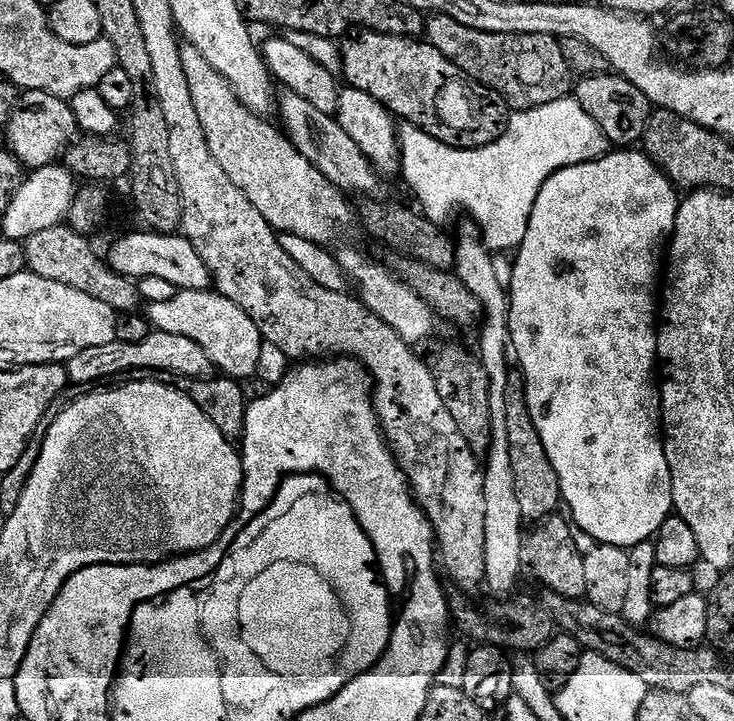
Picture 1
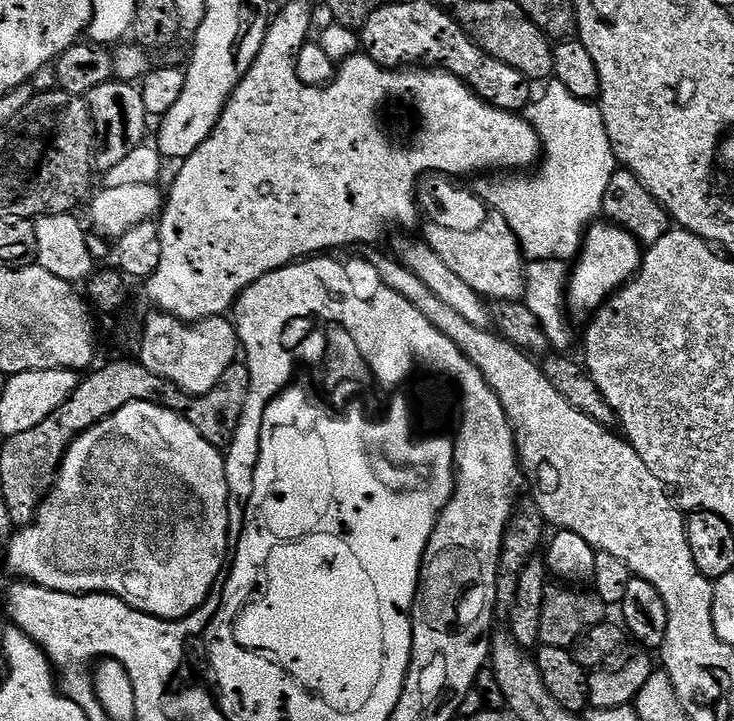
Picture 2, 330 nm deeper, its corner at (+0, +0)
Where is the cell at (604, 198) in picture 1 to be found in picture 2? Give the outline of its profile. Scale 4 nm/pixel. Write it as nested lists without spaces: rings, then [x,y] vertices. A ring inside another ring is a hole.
[[[611,222],[600,223],[593,223],[584,234],[582,251],[570,276],[571,307],[573,304],[576,308],[584,308],[589,304],[592,310],[599,309],[612,293],[624,287],[640,270],[642,259],[640,241],[635,240],[625,228],[617,228]]]

